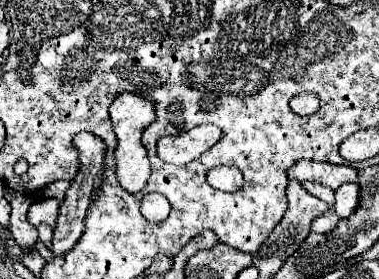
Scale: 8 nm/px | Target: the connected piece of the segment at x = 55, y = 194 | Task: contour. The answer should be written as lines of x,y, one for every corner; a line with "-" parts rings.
55,181
51,185
47,185
43,194
46,198
55,198
61,201
65,197
65,191
69,189
69,185
71,185
71,181

